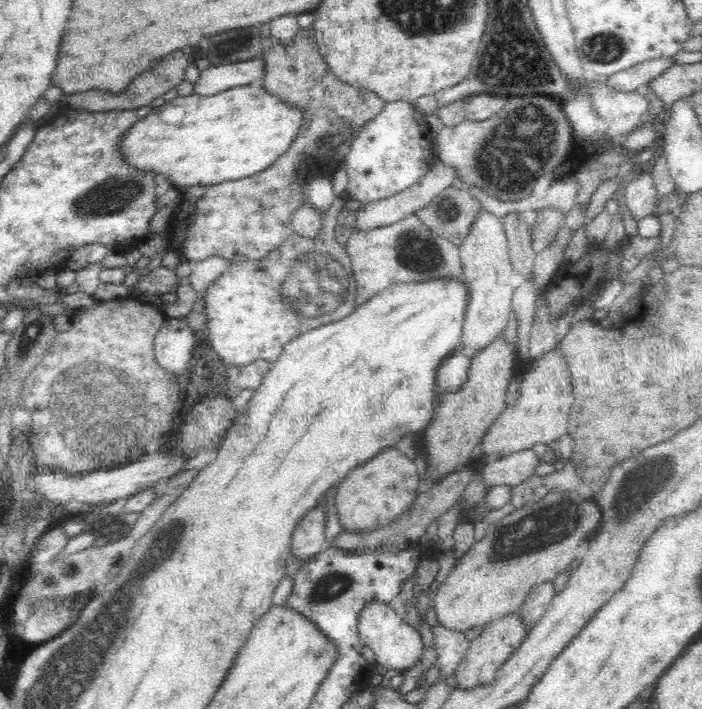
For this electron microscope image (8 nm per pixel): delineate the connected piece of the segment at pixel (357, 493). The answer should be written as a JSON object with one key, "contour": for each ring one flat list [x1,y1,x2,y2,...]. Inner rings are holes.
{"contour":[[394,447,384,449,372,460,354,468,349,476,336,486,335,504,342,531,368,532,394,522,403,516,418,496,420,474,414,461]]}

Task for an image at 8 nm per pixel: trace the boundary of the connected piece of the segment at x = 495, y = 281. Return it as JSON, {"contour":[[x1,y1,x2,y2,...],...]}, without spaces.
{"contour":[[482,209,478,211,475,221,472,223,466,238,459,244,461,265,463,266,463,281,468,284,468,302,465,308,465,317,463,322,463,331,459,340,459,348,466,347,471,355,476,351,488,346,501,331,506,328,508,316,512,307,512,293,514,288,510,286,510,274,512,274,512,265,510,263,510,250,508,238,504,232,504,225,494,214]]}

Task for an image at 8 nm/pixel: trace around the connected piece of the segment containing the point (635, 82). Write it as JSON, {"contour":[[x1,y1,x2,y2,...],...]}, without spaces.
{"contour":[[672,56,652,58,652,60,646,60,646,62,636,64,632,68,627,68,622,72,611,75,605,84,618,92,642,90,644,85,649,83,653,78,660,76,660,74,672,65,676,65,672,61]]}

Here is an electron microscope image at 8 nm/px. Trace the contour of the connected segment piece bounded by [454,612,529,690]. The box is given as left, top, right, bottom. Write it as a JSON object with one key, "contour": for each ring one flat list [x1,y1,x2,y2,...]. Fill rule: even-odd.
{"contour":[[517,612,500,616,497,620,488,622,488,624,484,626,483,632,473,641,469,642,469,647,467,648,464,658,462,658,454,672,456,678,455,688,470,690,470,688,476,688,476,686,492,684,498,668,508,660,508,657,512,656,513,652,516,652,517,648,520,648,528,631,527,624]]}

